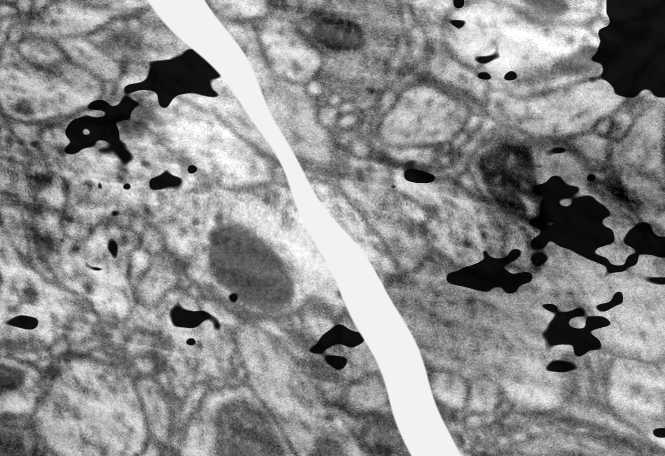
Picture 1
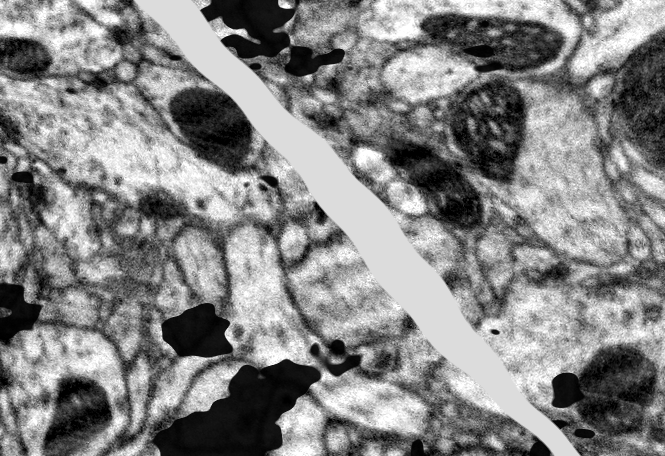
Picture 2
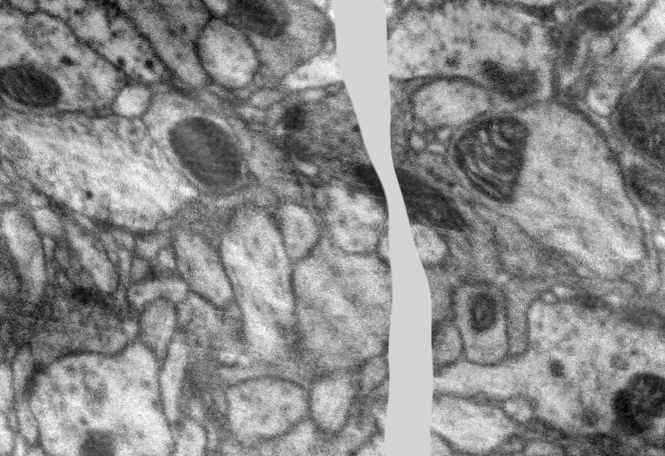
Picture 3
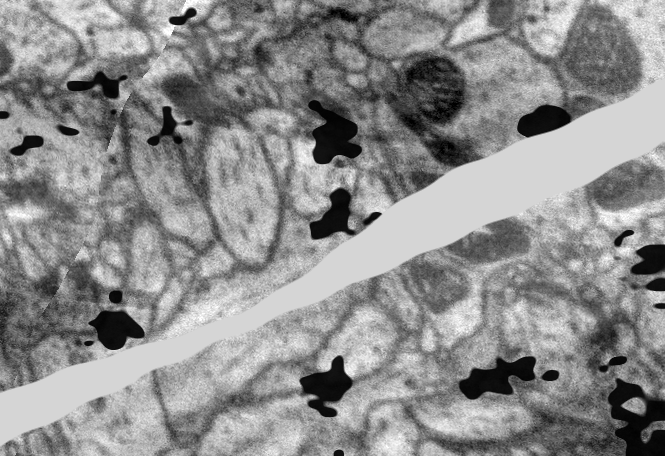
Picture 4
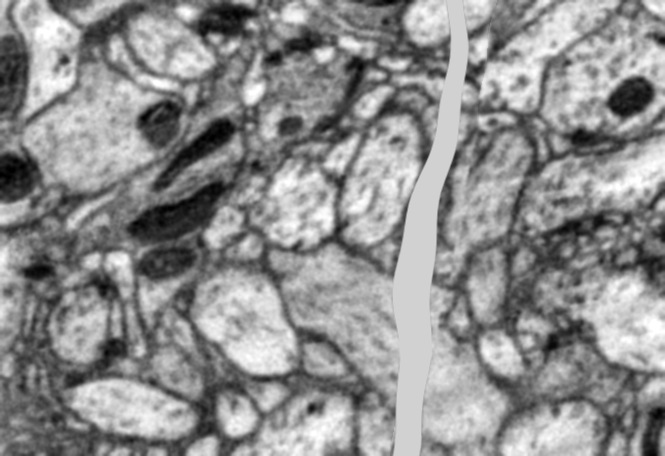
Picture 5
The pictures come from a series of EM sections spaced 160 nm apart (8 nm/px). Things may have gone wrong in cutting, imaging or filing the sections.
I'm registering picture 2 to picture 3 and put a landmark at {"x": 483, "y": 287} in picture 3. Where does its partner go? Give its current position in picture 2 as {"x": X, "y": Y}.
{"x": 460, "y": 250}

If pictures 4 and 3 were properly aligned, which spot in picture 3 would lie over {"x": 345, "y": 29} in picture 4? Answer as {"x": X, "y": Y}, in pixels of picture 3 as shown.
{"x": 412, "y": 85}

